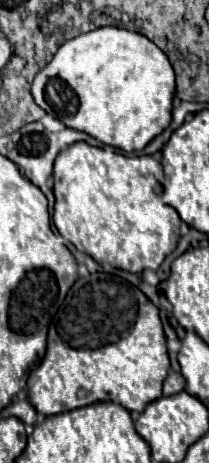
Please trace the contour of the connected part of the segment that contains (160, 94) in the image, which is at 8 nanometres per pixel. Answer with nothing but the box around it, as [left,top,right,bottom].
[31,26,175,152]

